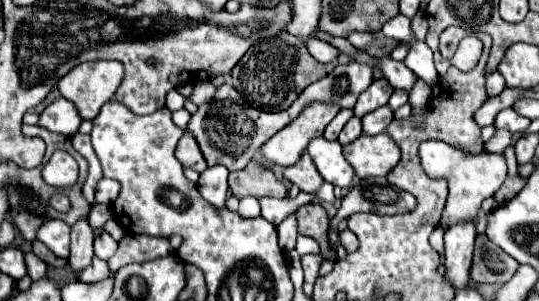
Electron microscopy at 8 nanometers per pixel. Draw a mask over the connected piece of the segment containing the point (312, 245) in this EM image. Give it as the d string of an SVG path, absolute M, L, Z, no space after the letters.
M298 235L298 245L296 245L296 249L298 249L300 255L306 255L306 253L320 253L318 241L314 241L314 239L310 239L310 237L302 237L302 235Z

